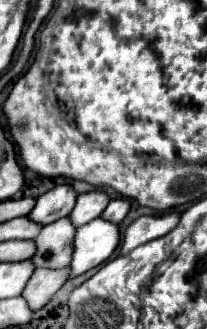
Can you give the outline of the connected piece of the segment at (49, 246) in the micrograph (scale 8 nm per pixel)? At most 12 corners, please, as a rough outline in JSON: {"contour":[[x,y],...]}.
{"contour":[[68,217],[34,239],[36,267],[68,267],[76,227]]}

